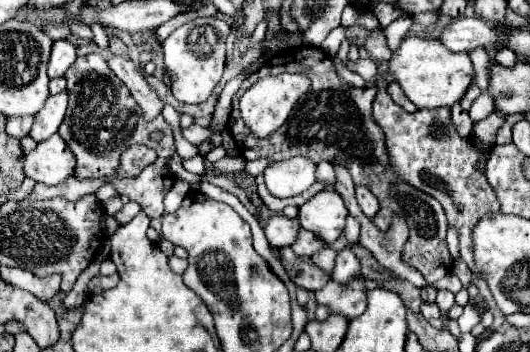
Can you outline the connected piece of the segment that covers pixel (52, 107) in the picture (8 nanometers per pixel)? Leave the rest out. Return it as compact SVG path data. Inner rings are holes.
M59 92L59 94L51 94L45 102L45 106L35 114L35 122L31 128L31 138L35 142L41 142L49 136L53 136L65 116L67 110L67 92Z

